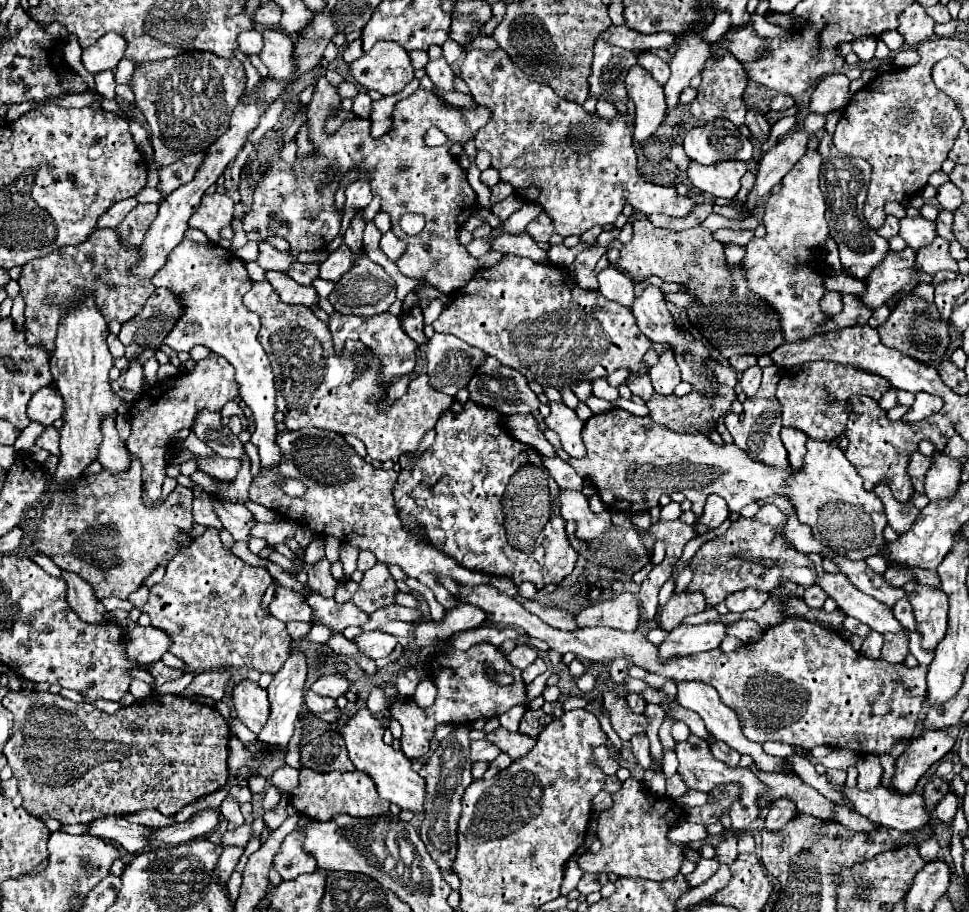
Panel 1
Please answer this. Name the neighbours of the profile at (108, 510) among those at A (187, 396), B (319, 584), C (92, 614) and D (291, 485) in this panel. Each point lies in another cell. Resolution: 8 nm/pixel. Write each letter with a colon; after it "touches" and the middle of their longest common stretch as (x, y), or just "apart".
A: touches (140, 464)
B: apart
C: touches (84, 580)
D: apart

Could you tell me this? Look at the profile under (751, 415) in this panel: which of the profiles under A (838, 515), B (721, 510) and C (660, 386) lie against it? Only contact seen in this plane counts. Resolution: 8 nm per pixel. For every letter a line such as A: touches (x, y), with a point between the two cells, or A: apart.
A: touches (758, 461)
B: apart
C: apart

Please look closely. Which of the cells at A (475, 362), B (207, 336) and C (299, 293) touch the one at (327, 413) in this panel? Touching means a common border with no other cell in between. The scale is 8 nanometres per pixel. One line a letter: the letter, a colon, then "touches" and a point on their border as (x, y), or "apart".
A: touches (436, 389)
B: touches (261, 344)
C: touches (282, 299)

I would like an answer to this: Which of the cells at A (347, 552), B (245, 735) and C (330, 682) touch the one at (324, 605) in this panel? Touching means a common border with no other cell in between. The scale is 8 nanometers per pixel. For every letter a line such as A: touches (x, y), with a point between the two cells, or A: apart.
A: apart
B: apart
C: apart

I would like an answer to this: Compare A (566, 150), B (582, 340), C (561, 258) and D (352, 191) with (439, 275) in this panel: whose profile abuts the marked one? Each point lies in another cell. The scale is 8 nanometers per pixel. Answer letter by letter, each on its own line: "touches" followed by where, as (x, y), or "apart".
A: touches (487, 120)
B: touches (466, 283)
C: apart
D: touches (370, 183)

